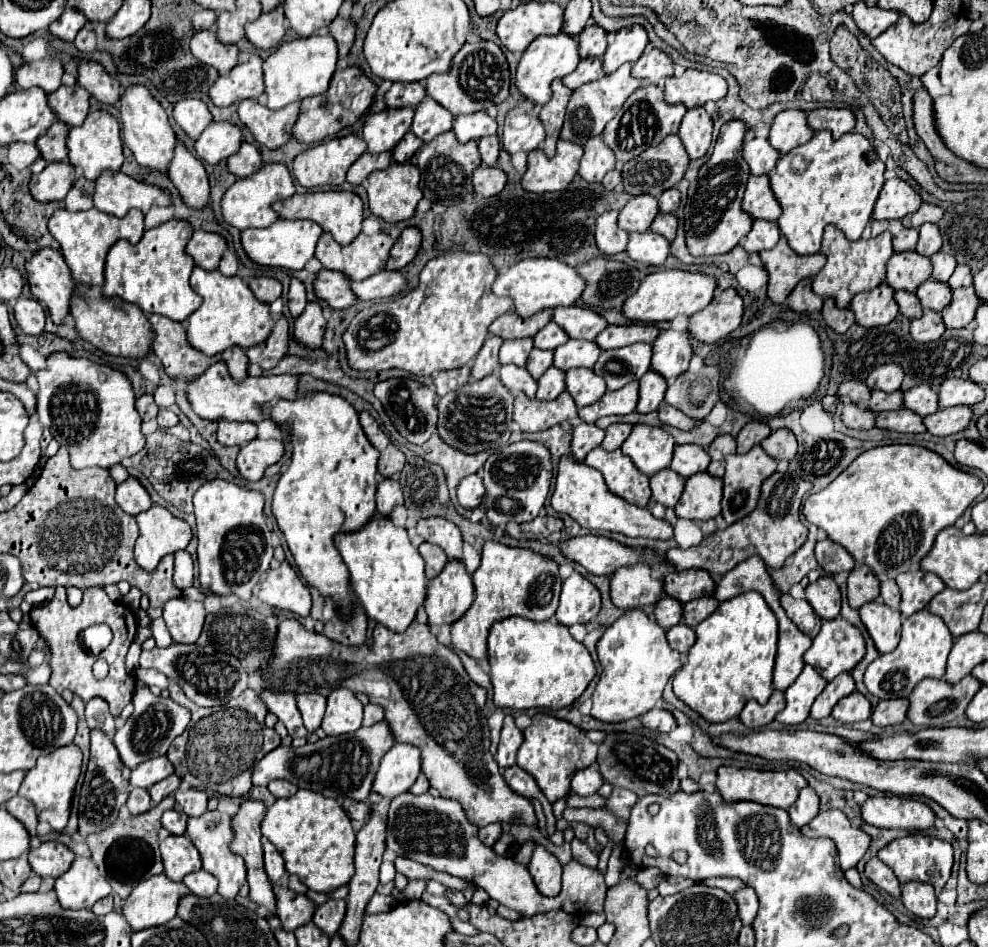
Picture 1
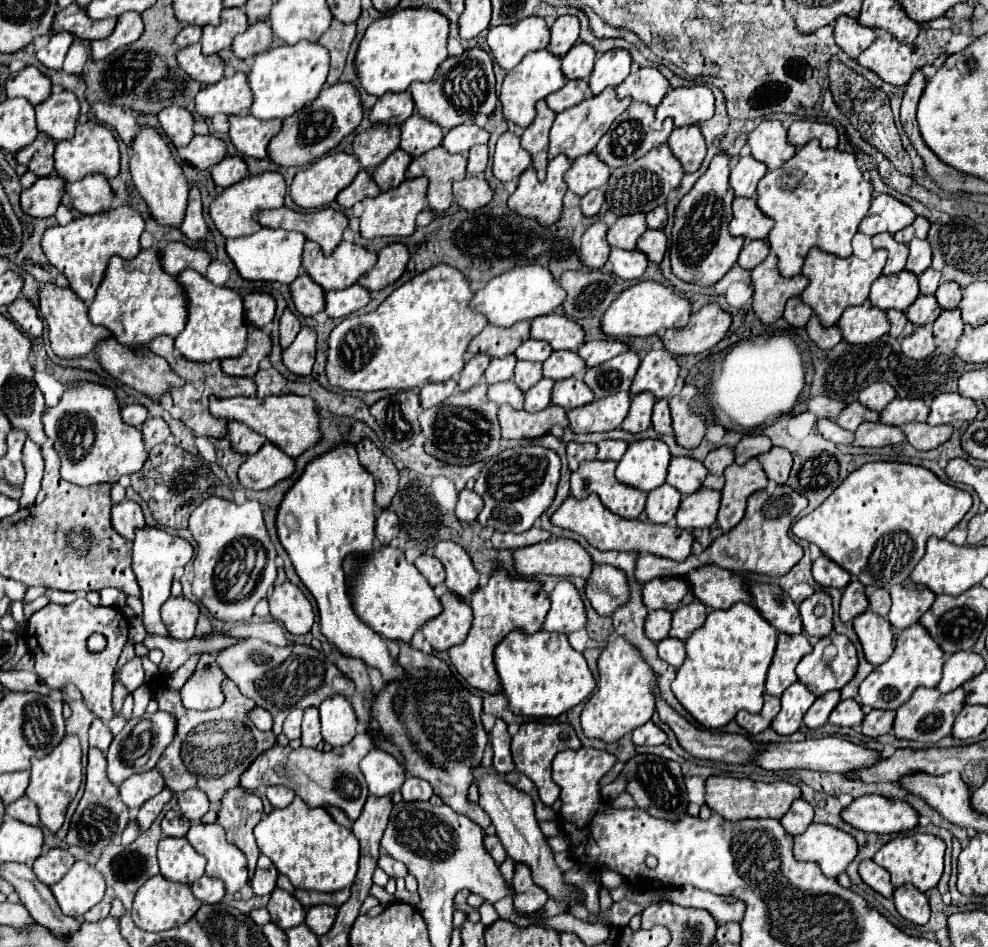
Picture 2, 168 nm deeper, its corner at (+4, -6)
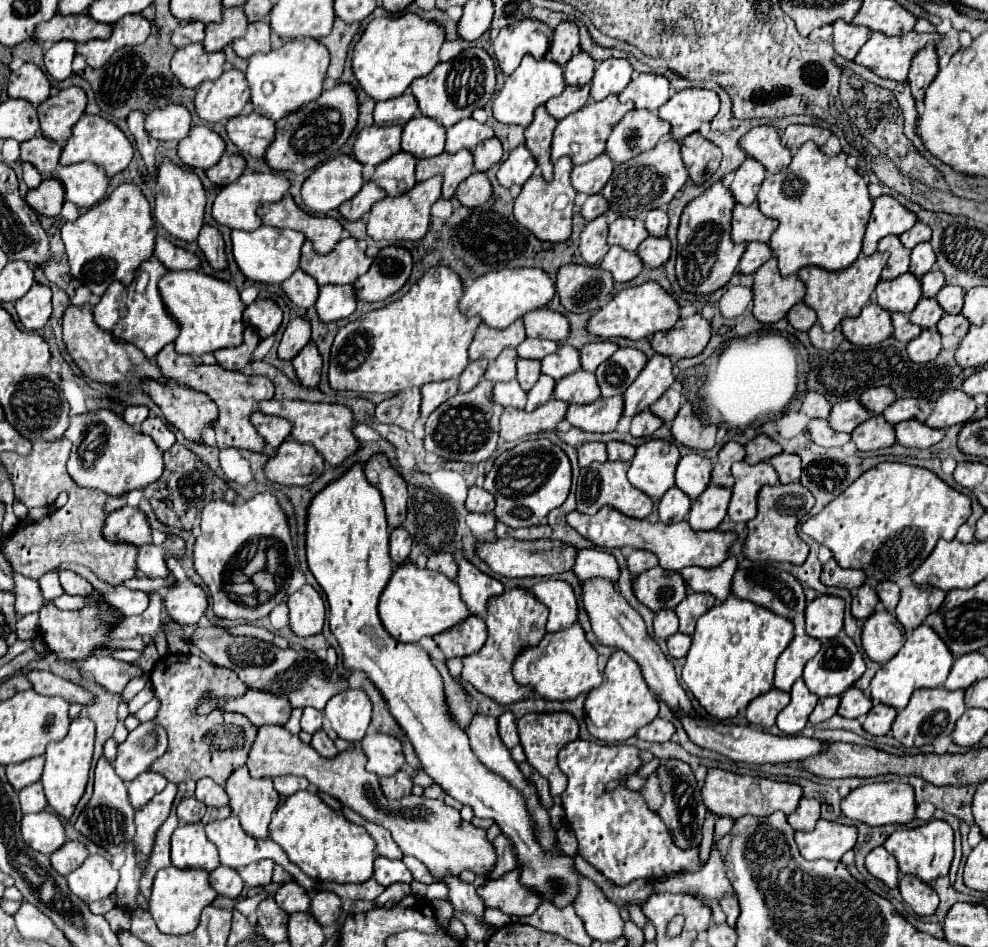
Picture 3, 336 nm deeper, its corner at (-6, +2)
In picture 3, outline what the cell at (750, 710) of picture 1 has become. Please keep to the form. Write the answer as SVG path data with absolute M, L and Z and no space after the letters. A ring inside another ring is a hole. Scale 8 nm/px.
M772 688L770 692L754 698L746 708L746 718L752 726L758 728L770 728L776 722L776 716L782 708L786 708L790 702L790 694L780 692L778 688Z

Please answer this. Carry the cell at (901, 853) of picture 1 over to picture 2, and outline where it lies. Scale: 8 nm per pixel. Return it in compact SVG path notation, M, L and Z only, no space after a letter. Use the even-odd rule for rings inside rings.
M910 834L910 836L898 836L894 840L890 840L888 844L884 844L874 860L880 864L882 868L886 868L892 876L892 884L894 886L902 886L906 882L914 884L920 892L928 892L930 888L934 888L942 876L942 868L944 868L944 842L938 836L932 834ZM888 862L888 866L884 864Z

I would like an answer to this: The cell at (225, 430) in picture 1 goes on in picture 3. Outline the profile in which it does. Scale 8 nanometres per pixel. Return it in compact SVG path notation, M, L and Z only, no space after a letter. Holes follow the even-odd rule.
M254 412L254 414L250 416L250 422L252 422L252 426L258 430L258 434L266 440L266 444L270 444L272 448L278 448L278 446L288 438L290 424L288 424L288 420L284 420L284 418L266 416L266 414L262 414L262 412Z

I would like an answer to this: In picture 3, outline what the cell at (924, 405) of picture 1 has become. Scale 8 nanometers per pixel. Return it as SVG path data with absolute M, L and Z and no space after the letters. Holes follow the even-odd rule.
M900 398L894 404L890 404L882 416L890 422L890 424L898 424L902 420L926 420L932 414L932 404L926 398Z

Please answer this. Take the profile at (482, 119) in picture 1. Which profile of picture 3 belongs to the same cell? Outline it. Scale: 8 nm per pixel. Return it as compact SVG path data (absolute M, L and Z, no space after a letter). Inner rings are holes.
M474 118L460 120L460 124L454 124L450 130L446 130L446 152L458 152L464 148L472 148L482 140L488 140L494 136L494 130L488 124L480 124Z

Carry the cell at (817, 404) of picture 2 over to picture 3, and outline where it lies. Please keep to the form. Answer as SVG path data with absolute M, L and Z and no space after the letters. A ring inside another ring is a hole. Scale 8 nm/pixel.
M808 392L802 402L802 412L808 418L828 418L832 410L832 404L818 392Z

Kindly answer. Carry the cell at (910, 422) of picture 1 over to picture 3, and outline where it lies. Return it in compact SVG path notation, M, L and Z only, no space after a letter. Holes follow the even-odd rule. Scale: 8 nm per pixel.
M874 416L852 432L852 440L856 442L858 450L868 452L892 446L896 442L896 432L894 426L884 420L884 416Z

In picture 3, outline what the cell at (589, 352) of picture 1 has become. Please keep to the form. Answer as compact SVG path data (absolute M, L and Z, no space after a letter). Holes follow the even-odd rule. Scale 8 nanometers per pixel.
M560 346L554 354L550 354L542 360L542 372L552 376L554 380L560 380L580 368L582 368L580 352L572 346Z

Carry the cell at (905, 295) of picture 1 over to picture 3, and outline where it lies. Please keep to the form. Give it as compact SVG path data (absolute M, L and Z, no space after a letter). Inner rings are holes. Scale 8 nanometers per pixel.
M892 312L892 324L894 324L894 338L902 342L910 342L912 338L916 338L922 332L922 328L912 324L908 316L902 312Z

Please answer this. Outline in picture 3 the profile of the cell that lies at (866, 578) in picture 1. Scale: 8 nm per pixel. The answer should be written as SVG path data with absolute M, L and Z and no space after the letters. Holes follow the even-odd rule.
M866 582L866 584L862 584L854 592L854 598L852 598L852 614L856 618L860 618L860 620L866 620L876 610L876 604L878 604L878 596L876 596L874 588Z

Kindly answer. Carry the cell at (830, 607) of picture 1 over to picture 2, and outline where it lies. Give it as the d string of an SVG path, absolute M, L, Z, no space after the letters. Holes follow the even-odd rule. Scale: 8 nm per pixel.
M814 592L800 604L802 632L814 638L830 636L832 632L832 598L826 592Z

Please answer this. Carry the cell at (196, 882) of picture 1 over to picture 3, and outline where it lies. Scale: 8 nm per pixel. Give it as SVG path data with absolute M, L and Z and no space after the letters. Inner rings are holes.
M218 866L216 870L210 872L210 886L226 898L238 898L244 882L240 878L240 874L234 868L226 868L226 866Z

